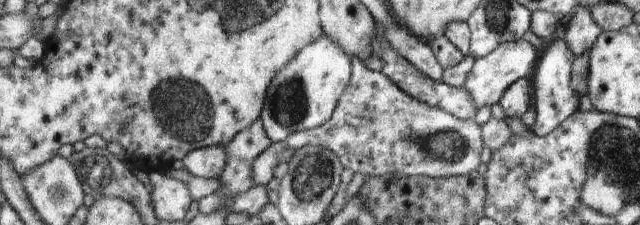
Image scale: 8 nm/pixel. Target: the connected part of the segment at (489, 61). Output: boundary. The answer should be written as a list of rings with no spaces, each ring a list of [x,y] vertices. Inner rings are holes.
[[[527,40],[499,44],[499,47],[495,48],[495,51],[490,55],[475,59],[474,67],[462,88],[469,90],[469,96],[473,98],[475,108],[493,106],[501,103],[502,97],[509,90],[511,84],[524,77],[531,77],[537,64],[537,52]]]

